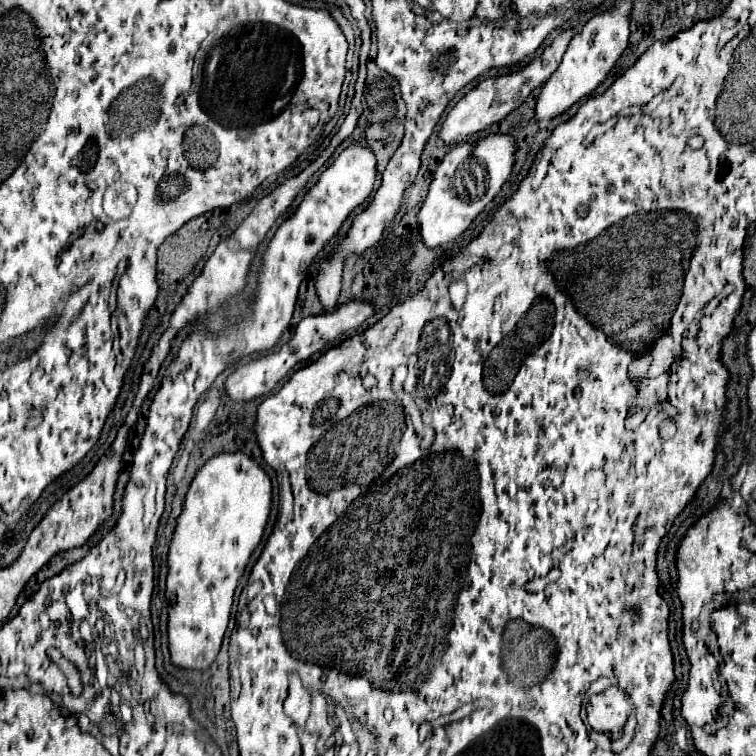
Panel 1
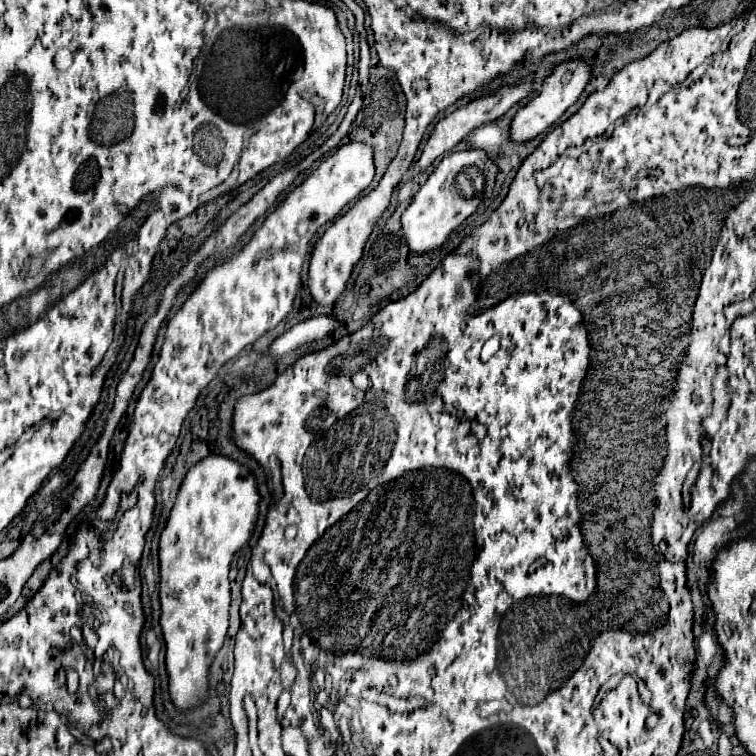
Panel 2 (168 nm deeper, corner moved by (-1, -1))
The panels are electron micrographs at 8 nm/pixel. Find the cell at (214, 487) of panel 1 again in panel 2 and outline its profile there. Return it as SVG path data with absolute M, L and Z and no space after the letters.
M207 456L187 472L179 488L175 506L171 510L167 528L161 534L161 628L167 646L171 700L179 708L197 706L207 696L207 670L215 654L221 650L229 626L229 568L235 554L251 540L251 534L259 518L259 502L261 494L255 476L245 464L239 464L237 460L231 460L227 456Z

